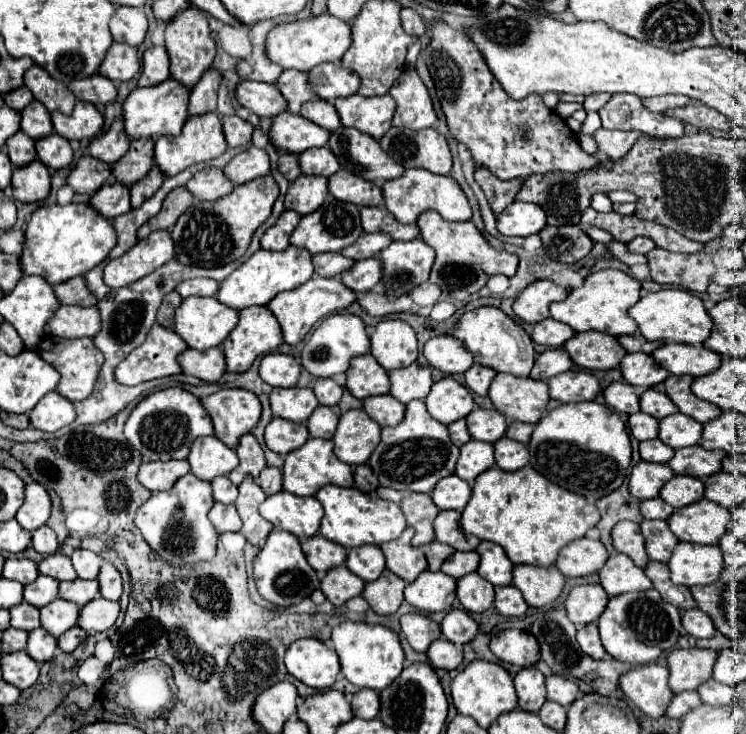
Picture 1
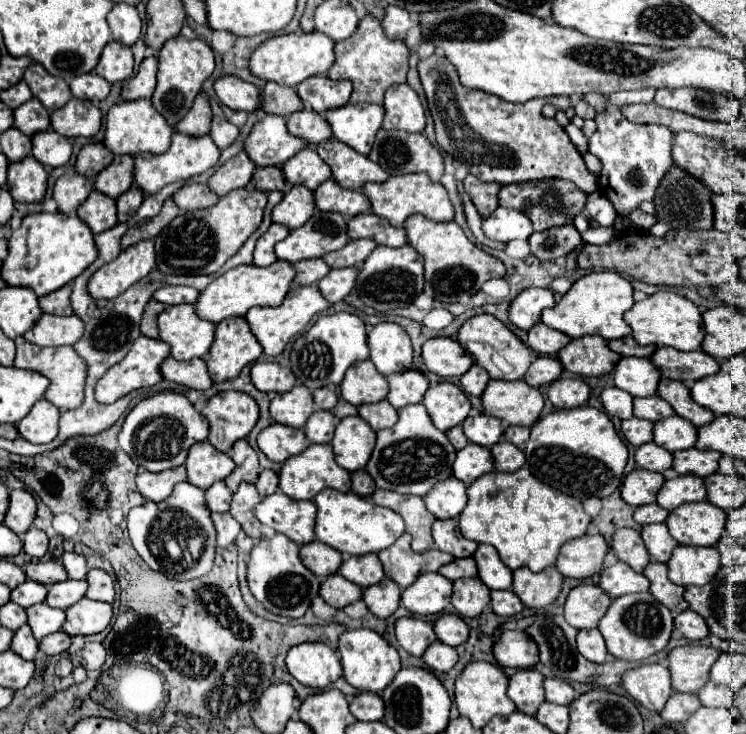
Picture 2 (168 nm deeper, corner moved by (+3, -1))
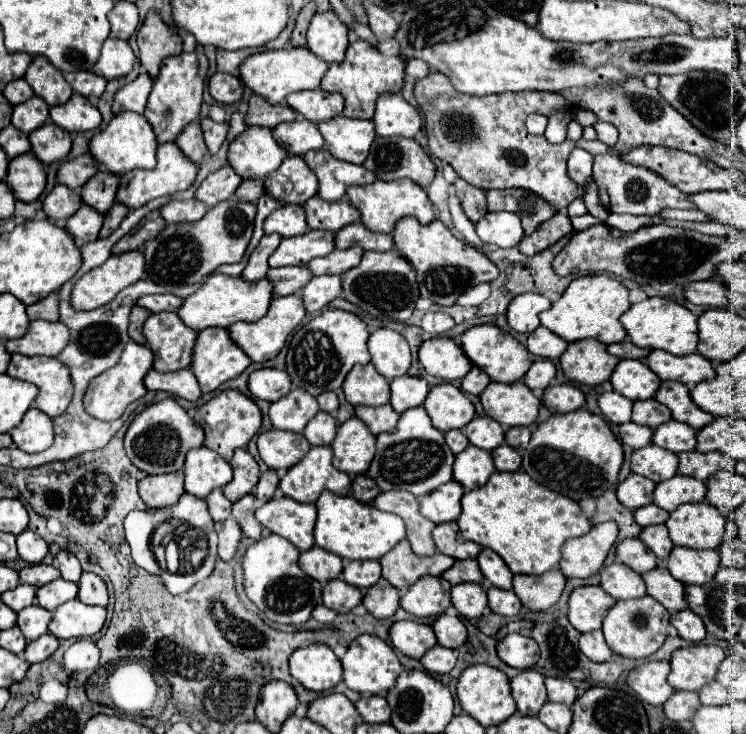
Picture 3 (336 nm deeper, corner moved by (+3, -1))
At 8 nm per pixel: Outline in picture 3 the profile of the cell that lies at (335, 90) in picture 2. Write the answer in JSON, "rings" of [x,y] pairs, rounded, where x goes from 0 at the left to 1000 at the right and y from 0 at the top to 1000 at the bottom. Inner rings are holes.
{"rings":[[[425,120],[425,125],[387,128],[382,134],[382,139],[387,147],[393,147],[398,155],[403,155],[406,161],[412,161],[420,169],[444,163],[444,161],[454,158],[460,150],[460,131],[457,128],[430,125],[428,120]]]}

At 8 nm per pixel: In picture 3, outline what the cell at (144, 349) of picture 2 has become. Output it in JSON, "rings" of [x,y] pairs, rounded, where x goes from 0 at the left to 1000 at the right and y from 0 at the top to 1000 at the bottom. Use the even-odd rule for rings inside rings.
{"rings":[[[170,466],[170,471],[165,474],[165,482],[160,488],[160,493],[141,504],[138,510],[133,510],[130,515],[125,515],[117,526],[117,534],[111,540],[111,553],[114,553],[114,561],[130,572],[141,572],[141,575],[149,575],[149,572],[157,572],[162,569],[162,564],[168,561],[168,556],[181,548],[184,542],[194,540],[194,526],[192,526],[192,515],[194,510],[202,504],[205,499],[205,485],[200,480],[200,474],[189,471],[189,469],[181,469],[181,466]]]}

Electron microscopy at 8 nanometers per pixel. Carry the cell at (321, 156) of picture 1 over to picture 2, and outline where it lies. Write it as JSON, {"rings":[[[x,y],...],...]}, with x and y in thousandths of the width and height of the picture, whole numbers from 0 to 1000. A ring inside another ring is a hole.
{"rings":[[[409,202],[387,221],[379,223],[379,237],[385,251],[409,251],[422,259],[428,251],[444,243],[444,229],[430,218],[422,202]]]}

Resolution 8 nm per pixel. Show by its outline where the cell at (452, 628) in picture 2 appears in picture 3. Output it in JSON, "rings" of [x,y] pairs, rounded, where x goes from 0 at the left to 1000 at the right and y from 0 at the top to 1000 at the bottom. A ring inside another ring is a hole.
{"rings":[[[591,837],[580,850],[586,875],[597,883],[615,883],[626,875],[626,856],[613,839]]]}

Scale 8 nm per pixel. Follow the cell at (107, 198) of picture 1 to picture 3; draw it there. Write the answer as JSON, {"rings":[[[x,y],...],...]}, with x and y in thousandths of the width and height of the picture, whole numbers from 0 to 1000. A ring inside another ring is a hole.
{"rings":[[[109,281],[92,300],[87,313],[92,316],[95,324],[106,324],[106,330],[125,330],[130,327],[130,319],[135,313],[135,300],[138,294],[133,289],[125,289],[122,283]]]}

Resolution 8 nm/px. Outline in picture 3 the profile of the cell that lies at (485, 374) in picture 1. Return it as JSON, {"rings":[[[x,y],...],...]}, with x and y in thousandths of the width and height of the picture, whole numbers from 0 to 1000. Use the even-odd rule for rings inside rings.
{"rings":[[[634,499],[631,504],[629,504],[629,510],[618,518],[618,531],[621,534],[629,534],[629,537],[637,537],[637,540],[642,540],[650,529],[653,529],[653,523],[655,523],[658,518],[655,518],[655,512],[645,504],[645,501],[639,501],[639,499]]]}

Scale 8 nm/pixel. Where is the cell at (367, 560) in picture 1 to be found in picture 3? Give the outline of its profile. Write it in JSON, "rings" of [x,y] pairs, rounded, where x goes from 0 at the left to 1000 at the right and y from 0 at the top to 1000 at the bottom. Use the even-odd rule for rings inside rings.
{"rings":[[[505,763],[465,766],[460,774],[460,790],[476,801],[497,801],[511,787],[511,768]]]}

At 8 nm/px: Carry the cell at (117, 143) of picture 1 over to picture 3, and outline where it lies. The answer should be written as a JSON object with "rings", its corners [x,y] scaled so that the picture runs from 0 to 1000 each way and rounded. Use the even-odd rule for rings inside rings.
{"rings":[[[111,210],[106,215],[87,218],[79,226],[76,248],[95,256],[95,259],[106,259],[130,232],[133,229],[130,229],[130,223],[125,223],[125,215],[119,210]]]}

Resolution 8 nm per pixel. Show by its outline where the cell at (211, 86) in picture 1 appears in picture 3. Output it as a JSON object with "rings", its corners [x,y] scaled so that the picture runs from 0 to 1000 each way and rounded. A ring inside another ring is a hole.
{"rings":[[[259,166],[253,169],[243,185],[235,191],[235,196],[243,202],[243,207],[259,221],[259,223],[269,223],[277,202],[275,202],[275,191],[269,185],[269,174],[267,174],[267,166]]]}

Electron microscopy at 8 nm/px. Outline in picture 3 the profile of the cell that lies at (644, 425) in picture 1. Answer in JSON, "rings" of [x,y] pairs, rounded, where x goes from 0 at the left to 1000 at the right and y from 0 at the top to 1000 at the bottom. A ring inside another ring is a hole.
{"rings":[[[849,575],[835,578],[835,580],[832,580],[832,589],[830,589],[832,602],[840,605],[840,608],[846,608],[849,613],[857,613],[857,610],[873,605],[873,591],[875,591],[873,583],[854,580],[854,578],[849,578]]]}

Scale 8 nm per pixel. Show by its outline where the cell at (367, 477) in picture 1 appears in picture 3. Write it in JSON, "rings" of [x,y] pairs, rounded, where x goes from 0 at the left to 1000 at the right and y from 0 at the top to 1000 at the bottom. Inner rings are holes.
{"rings":[[[484,646],[484,649],[476,649],[473,651],[473,665],[471,665],[471,676],[487,687],[497,687],[505,676],[508,676],[508,665],[505,659],[492,649],[492,646]]]}

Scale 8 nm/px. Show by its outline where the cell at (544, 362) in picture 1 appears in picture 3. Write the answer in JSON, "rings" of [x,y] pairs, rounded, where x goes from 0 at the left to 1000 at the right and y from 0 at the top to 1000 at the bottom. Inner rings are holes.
{"rings":[[[720,490],[712,496],[706,512],[701,515],[701,520],[712,529],[712,531],[728,531],[733,529],[744,515],[744,499],[739,490]]]}

